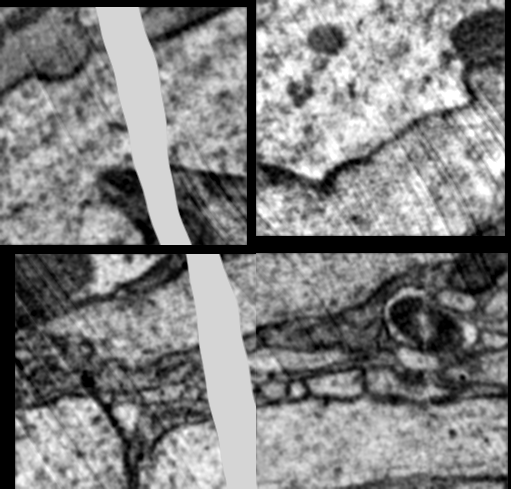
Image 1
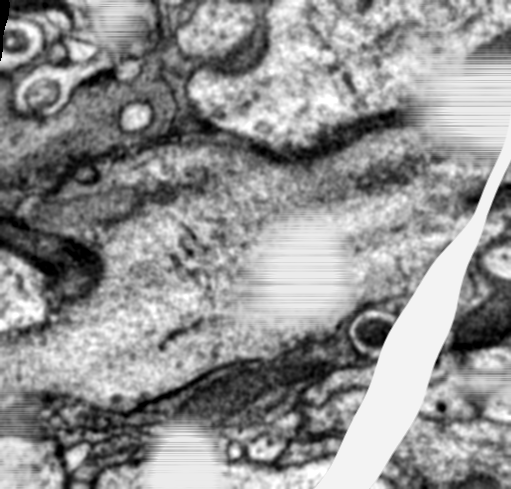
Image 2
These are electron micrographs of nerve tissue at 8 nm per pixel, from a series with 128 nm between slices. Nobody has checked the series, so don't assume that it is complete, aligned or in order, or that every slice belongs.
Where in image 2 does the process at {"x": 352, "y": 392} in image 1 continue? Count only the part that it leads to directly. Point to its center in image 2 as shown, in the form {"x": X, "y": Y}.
{"x": 267, "y": 449}

